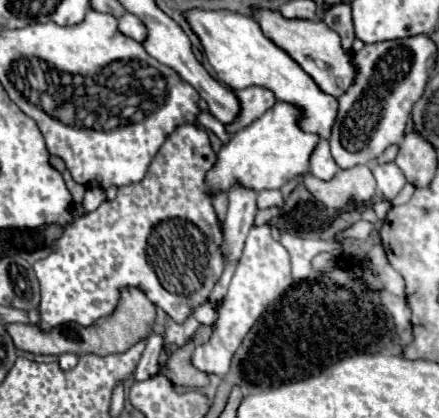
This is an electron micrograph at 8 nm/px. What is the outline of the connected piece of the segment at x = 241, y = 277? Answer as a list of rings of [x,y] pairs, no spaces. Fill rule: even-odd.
[[[269,224],[253,226],[245,242],[243,256],[233,274],[227,298],[219,304],[219,318],[213,324],[213,336],[207,344],[199,346],[193,352],[193,364],[207,374],[225,376],[229,372],[229,364],[235,350],[241,346],[251,326],[257,322],[257,318],[265,312],[269,304],[273,304],[281,294],[287,292],[291,284],[293,276],[291,276],[289,252],[277,240],[273,240]]]

